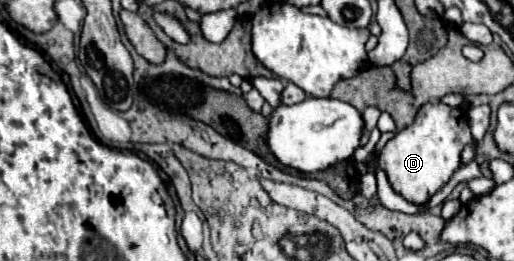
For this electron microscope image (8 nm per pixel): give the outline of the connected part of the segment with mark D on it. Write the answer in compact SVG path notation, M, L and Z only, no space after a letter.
M428 102L418 110L410 126L396 132L394 138L386 142L380 152L378 166L386 172L394 192L404 196L408 202L422 204L460 168L460 152L468 142L472 142L472 134L466 112L442 102Z

